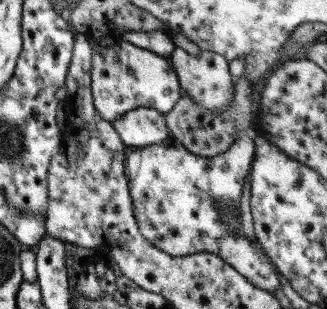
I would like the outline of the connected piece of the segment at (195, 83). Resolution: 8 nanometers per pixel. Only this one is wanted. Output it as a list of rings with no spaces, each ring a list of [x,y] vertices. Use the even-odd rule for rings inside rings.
[[[175,47],[170,62],[178,77],[181,94],[186,93],[188,97],[192,97],[194,103],[212,113],[220,113],[228,107],[234,95],[234,82],[228,72],[227,60],[223,56],[206,50],[202,50],[198,56],[190,56],[185,50]]]

